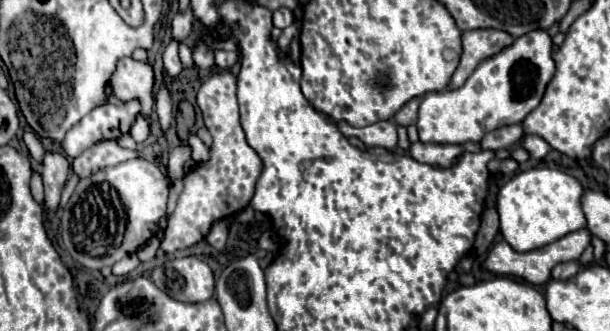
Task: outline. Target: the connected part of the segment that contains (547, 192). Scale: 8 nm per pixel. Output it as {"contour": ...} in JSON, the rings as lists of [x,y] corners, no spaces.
{"contour":[[[536,167],[514,175],[498,193],[498,215],[500,215],[500,231],[504,241],[516,251],[532,251],[540,249],[564,235],[584,229],[586,217],[582,211],[580,197],[584,195],[584,187],[568,173]]]}

